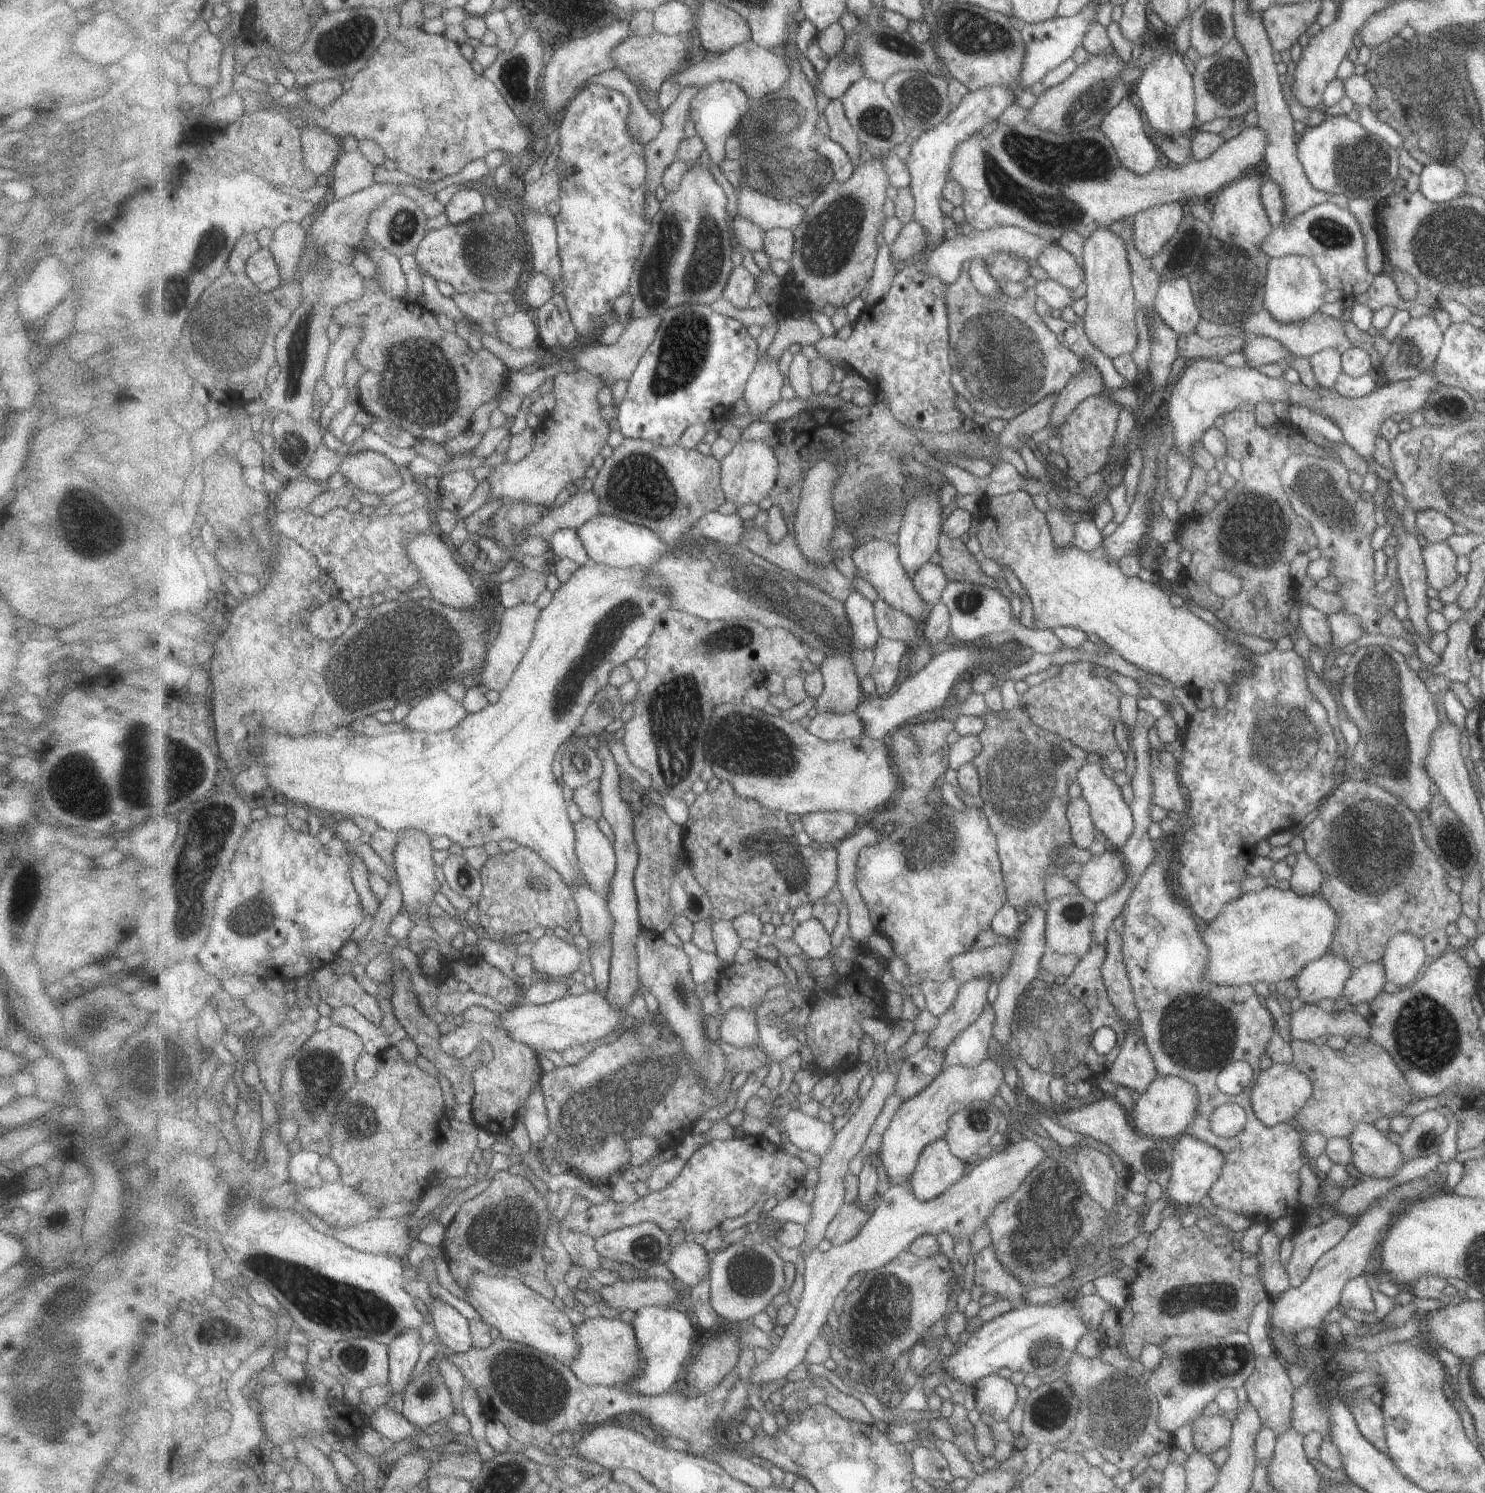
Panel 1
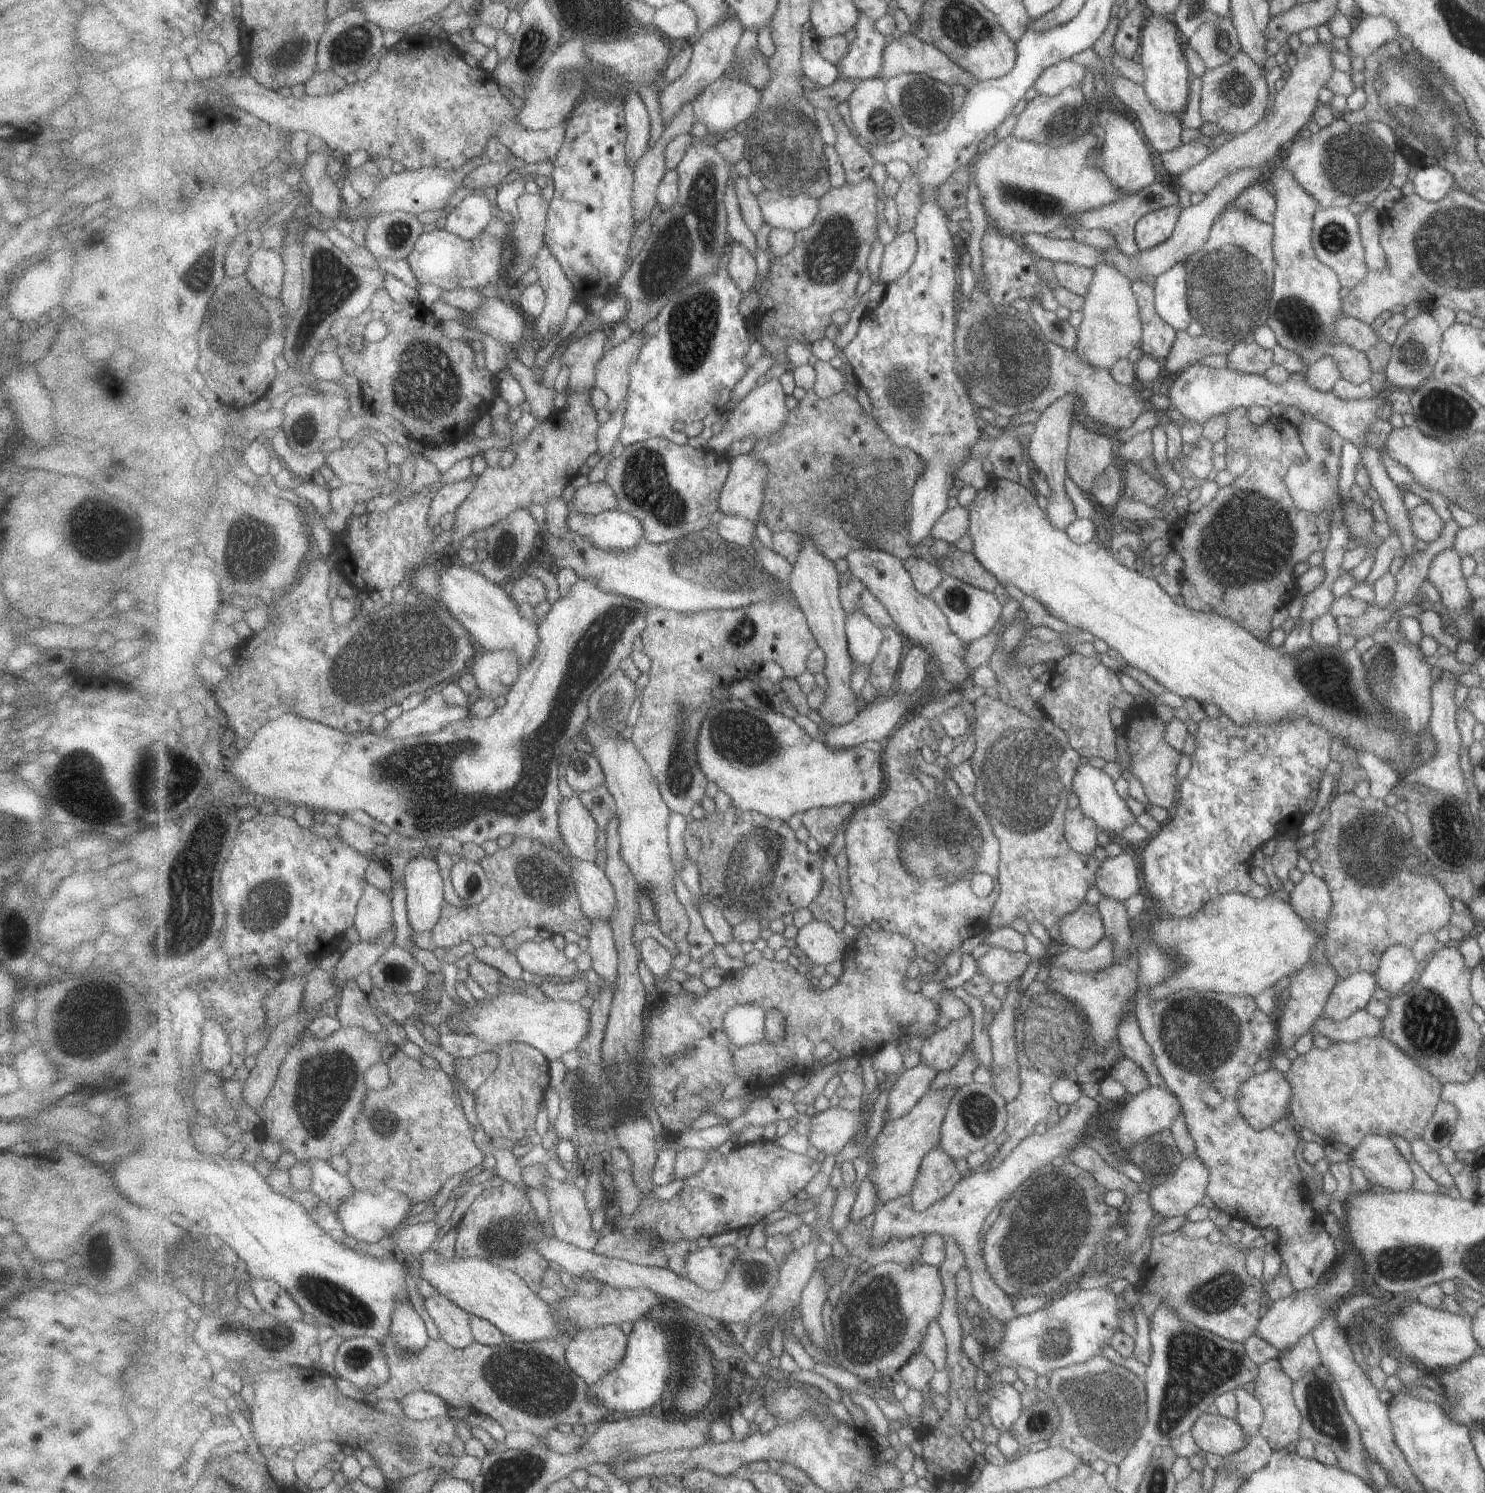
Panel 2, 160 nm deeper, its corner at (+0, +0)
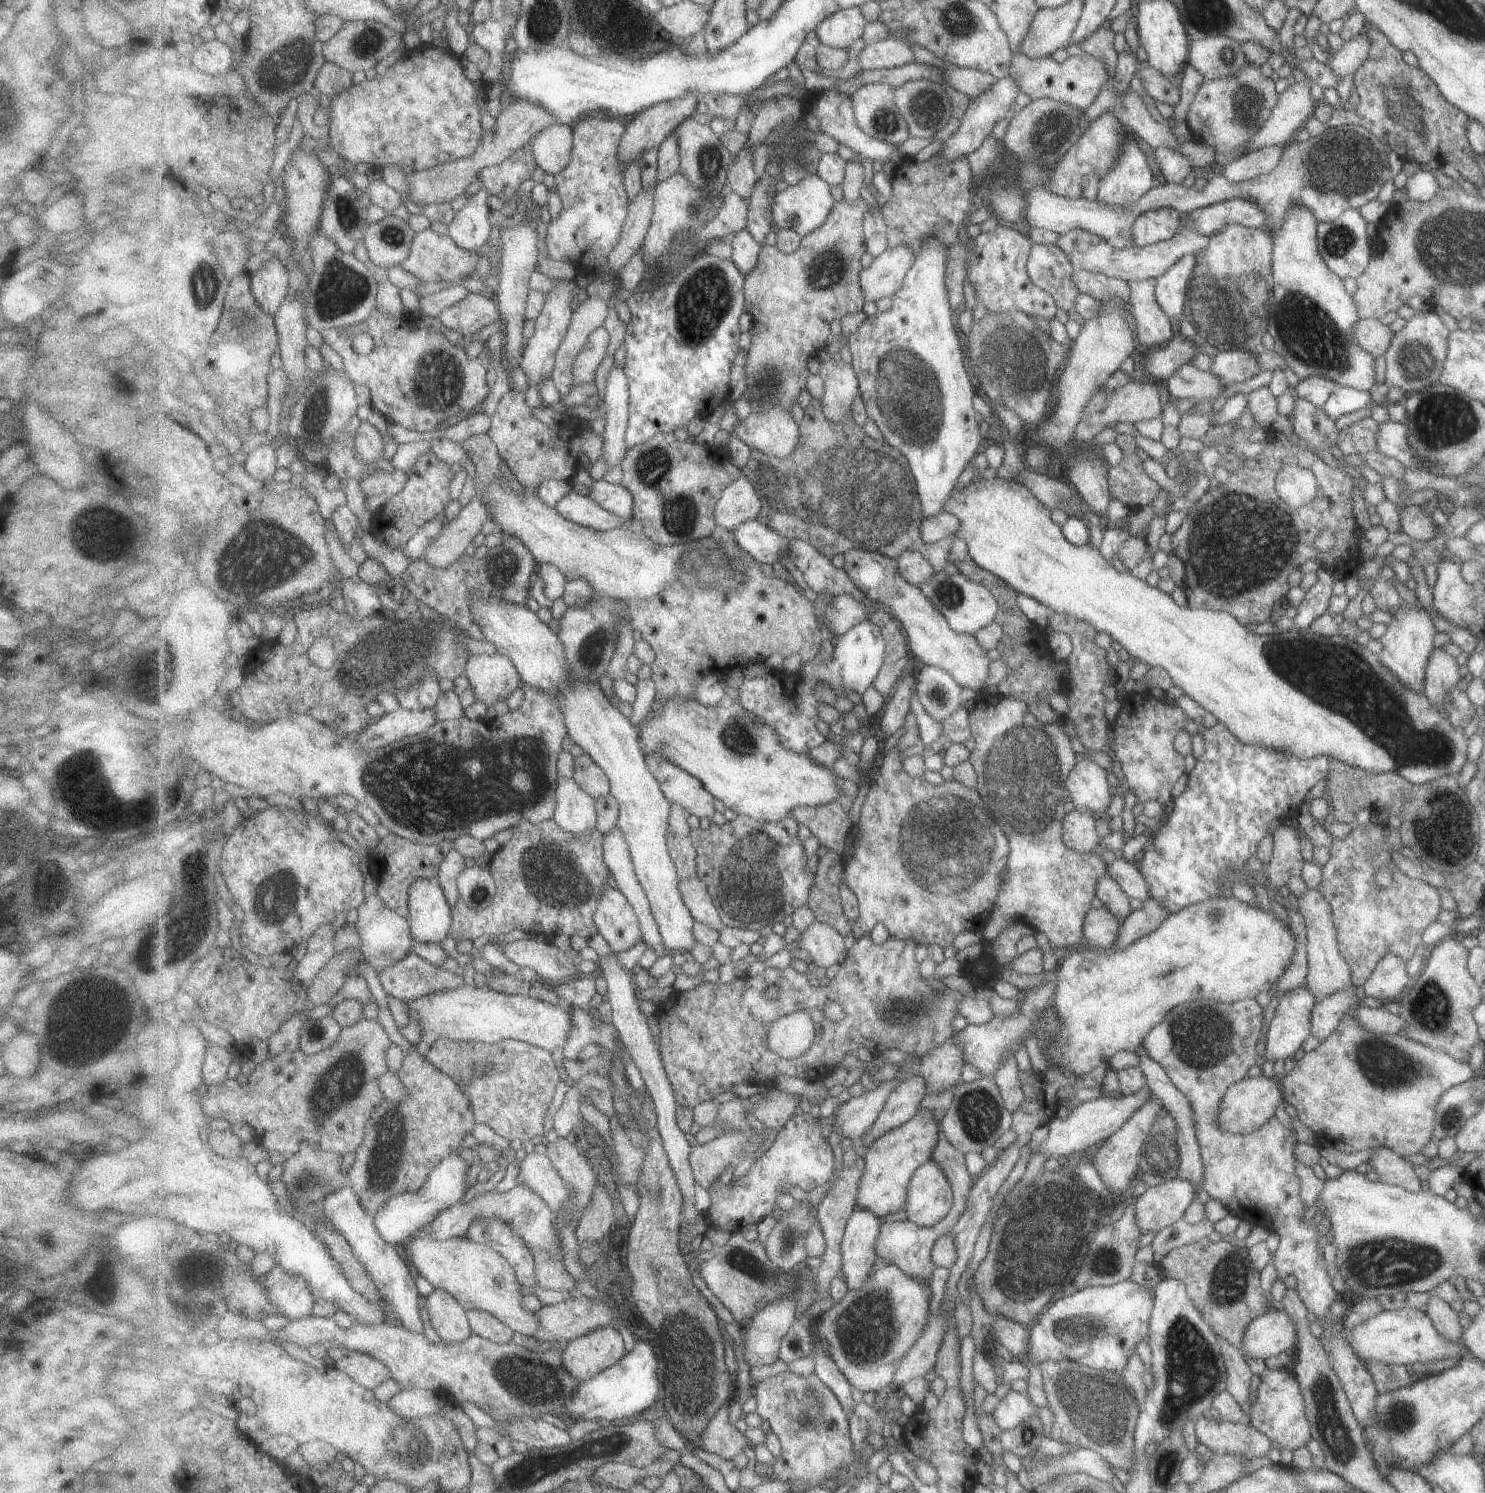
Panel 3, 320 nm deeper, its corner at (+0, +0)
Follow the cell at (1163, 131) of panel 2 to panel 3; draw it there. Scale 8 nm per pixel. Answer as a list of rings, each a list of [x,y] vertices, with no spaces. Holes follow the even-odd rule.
[[[1101,25],[1093,29],[1077,44],[1083,53],[1093,55],[1106,66],[1110,78],[1114,75],[1114,66],[1116,65],[1116,52],[1112,45],[1113,35],[1114,32],[1110,28],[1103,28]]]

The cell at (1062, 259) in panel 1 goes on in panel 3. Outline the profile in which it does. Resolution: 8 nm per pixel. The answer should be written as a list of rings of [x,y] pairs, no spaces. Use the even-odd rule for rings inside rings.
[[[1077,269],[1073,270],[1070,279],[1083,294],[1098,301],[1115,299],[1127,303],[1130,295],[1124,280],[1108,277],[1101,273]]]

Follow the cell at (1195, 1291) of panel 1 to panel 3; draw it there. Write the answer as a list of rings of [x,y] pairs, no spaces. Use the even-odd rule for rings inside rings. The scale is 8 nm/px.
[[[1202,1238],[1194,1243],[1187,1243],[1186,1245],[1173,1248],[1173,1250],[1170,1250],[1161,1258],[1157,1265],[1161,1270],[1163,1279],[1174,1278],[1184,1284],[1187,1296],[1197,1307],[1199,1314],[1209,1328],[1215,1332],[1216,1336],[1238,1348],[1245,1327],[1269,1308],[1270,1299],[1259,1287],[1261,1272],[1257,1272],[1251,1266],[1248,1259],[1248,1249],[1241,1243],[1232,1245],[1222,1239],[1211,1242],[1206,1238]]]

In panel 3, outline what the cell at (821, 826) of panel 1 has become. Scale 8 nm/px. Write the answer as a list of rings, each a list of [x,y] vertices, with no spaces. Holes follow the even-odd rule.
[[[847,780],[844,793],[833,802],[819,806],[802,806],[793,809],[791,816],[798,823],[804,824],[823,846],[823,851],[834,850],[841,856],[845,852],[845,842],[851,826],[849,810],[855,802],[859,784]]]

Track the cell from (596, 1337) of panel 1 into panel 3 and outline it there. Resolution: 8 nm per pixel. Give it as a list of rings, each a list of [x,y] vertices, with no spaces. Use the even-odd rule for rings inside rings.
[[[609,1325],[570,1341],[562,1358],[564,1367],[582,1383],[616,1365],[626,1354],[621,1332]]]

